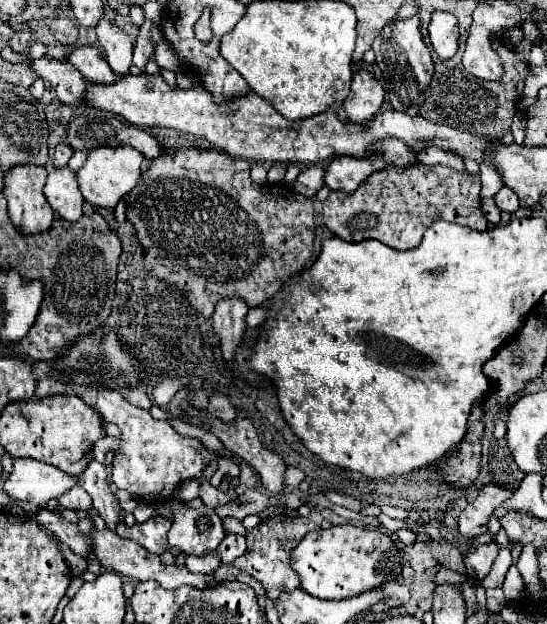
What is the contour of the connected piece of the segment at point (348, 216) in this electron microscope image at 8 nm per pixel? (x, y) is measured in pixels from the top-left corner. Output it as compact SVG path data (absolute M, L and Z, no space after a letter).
M410 165L410 167L386 167L374 171L354 193L332 191L324 203L324 223L326 227L344 241L366 241L376 239L392 249L412 249L422 241L424 231L434 221L450 221L466 225L476 231L486 231L488 221L480 209L480 177L472 173L458 173L444 165Z

